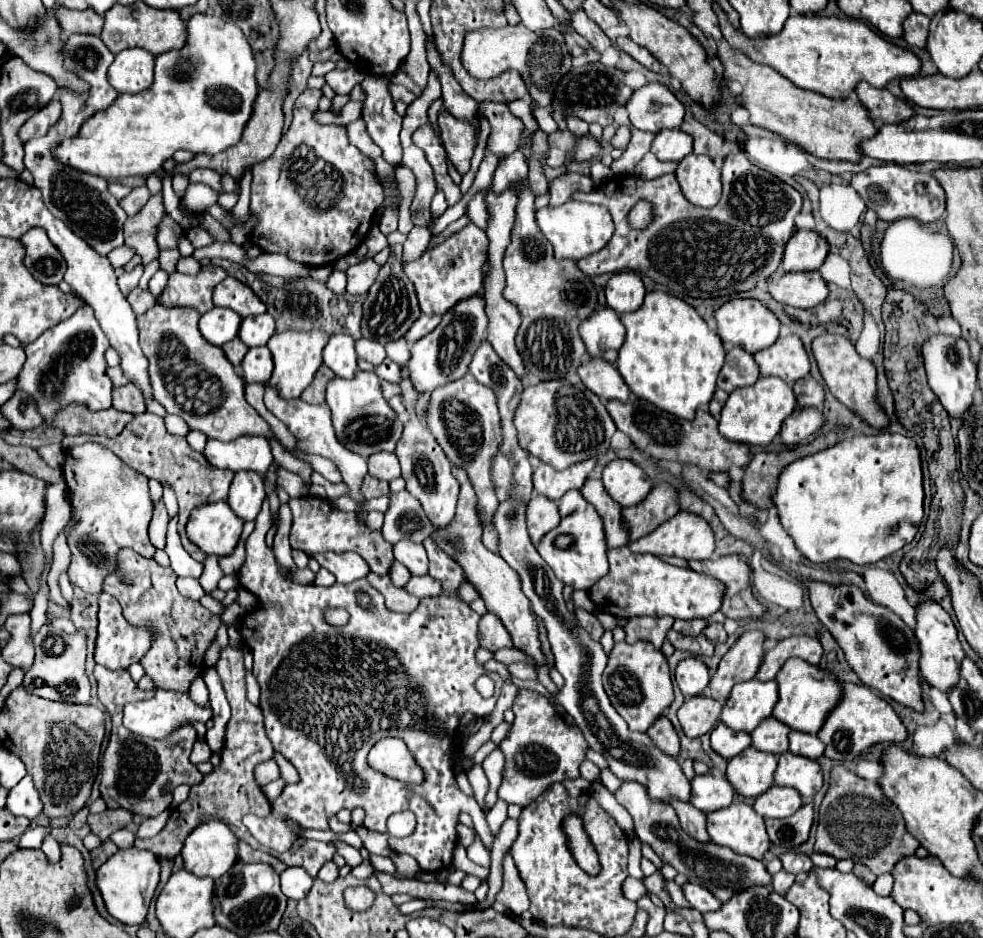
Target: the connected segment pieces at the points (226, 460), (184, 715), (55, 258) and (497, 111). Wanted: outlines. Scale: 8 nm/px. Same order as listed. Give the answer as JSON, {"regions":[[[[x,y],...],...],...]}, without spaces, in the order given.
{"regions":[[[[248,434],[232,442],[208,440],[204,448],[204,456],[212,466],[228,468],[232,472],[254,470],[258,474],[266,474],[274,460],[266,438],[248,436]]],[[[156,690],[154,698],[142,700],[142,702],[132,702],[124,706],[124,726],[134,732],[142,734],[148,738],[164,738],[172,732],[174,726],[180,726],[182,722],[188,720],[198,720],[198,722],[208,722],[212,718],[212,708],[210,706],[198,706],[196,702],[190,700],[186,692],[172,692],[172,690]]],[[[32,228],[20,238],[20,242],[26,250],[24,264],[38,282],[58,284],[64,278],[66,262],[62,254],[56,250],[56,246],[48,240],[46,230]]],[[[479,102],[478,113],[483,114],[490,122],[490,150],[500,154],[512,154],[518,148],[520,132],[524,128],[522,120],[516,118],[505,103]]]]}

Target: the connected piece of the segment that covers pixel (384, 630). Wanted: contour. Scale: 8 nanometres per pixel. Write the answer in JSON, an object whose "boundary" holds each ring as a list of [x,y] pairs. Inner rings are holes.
{"boundary":[[[270,526],[254,528],[250,538],[246,540],[246,562],[238,570],[240,586],[252,592],[260,604],[256,610],[246,612],[242,616],[240,636],[254,656],[254,676],[262,690],[260,708],[264,714],[266,734],[274,750],[294,764],[294,768],[300,774],[300,782],[288,784],[280,794],[280,798],[270,802],[272,806],[270,816],[258,818],[248,814],[242,818],[244,826],[262,846],[272,848],[276,852],[286,852],[300,838],[300,834],[294,828],[290,828],[286,820],[292,820],[300,830],[328,830],[328,816],[336,814],[342,808],[362,806],[366,813],[363,825],[368,830],[384,834],[386,820],[390,814],[410,810],[416,814],[416,830],[406,838],[390,838],[388,844],[396,854],[410,854],[420,864],[422,870],[436,872],[452,864],[458,814],[468,812],[484,846],[490,850],[492,836],[490,836],[486,816],[478,806],[478,802],[462,794],[460,788],[456,786],[456,778],[452,772],[452,754],[456,750],[460,716],[464,712],[472,712],[480,718],[488,716],[496,706],[504,680],[500,678],[500,674],[492,672],[496,692],[488,700],[484,700],[474,688],[476,678],[486,674],[486,670],[474,658],[474,652],[478,648],[480,616],[474,614],[474,610],[456,596],[458,586],[466,582],[462,568],[452,558],[448,558],[448,554],[442,554],[442,550],[428,538],[424,542],[424,548],[430,560],[430,574],[442,582],[444,594],[438,598],[424,598],[420,606],[410,614],[398,614],[386,608],[382,594],[378,594],[378,590],[374,590],[374,586],[370,586],[366,578],[356,580],[352,584],[336,582],[330,588],[322,588],[316,584],[300,586],[286,580],[284,576],[280,576],[280,566],[272,552],[272,547],[266,544],[268,528]],[[356,590],[370,592],[370,596],[374,598],[372,612],[366,612],[356,604]],[[338,606],[350,612],[350,622],[342,628],[328,626],[322,620],[326,608],[338,608]],[[282,658],[286,658],[286,662],[282,662],[282,678],[278,678],[274,670],[278,670],[276,666],[280,666]],[[384,736],[402,738],[406,742],[416,762],[424,770],[426,780],[422,784],[406,786],[404,782],[388,778],[368,766],[366,756],[370,748]]]}

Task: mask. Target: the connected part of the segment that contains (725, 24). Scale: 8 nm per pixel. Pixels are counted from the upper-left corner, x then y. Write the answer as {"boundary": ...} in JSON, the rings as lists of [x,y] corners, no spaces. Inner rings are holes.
{"boundary":[[[716,2],[714,12],[718,14],[724,38],[730,42],[732,48],[742,50],[744,54],[748,54],[750,60],[758,64],[772,66],[798,88],[812,90],[834,100],[850,98],[854,86],[860,80],[866,80],[874,88],[884,88],[894,78],[908,78],[920,72],[920,60],[912,52],[892,42],[886,42],[862,20],[790,16],[780,34],[754,40],[732,28],[724,10]]]}

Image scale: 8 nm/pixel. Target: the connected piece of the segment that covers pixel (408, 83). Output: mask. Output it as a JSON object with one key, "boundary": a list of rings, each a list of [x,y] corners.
{"boundary":[[[398,70],[394,76],[390,76],[390,80],[392,80],[394,84],[402,84],[402,86],[406,86],[406,88],[412,90],[414,94],[420,94],[420,92],[422,92],[422,90],[420,90],[412,80],[410,80],[410,76],[408,76],[406,72],[402,72],[402,70]]]}

